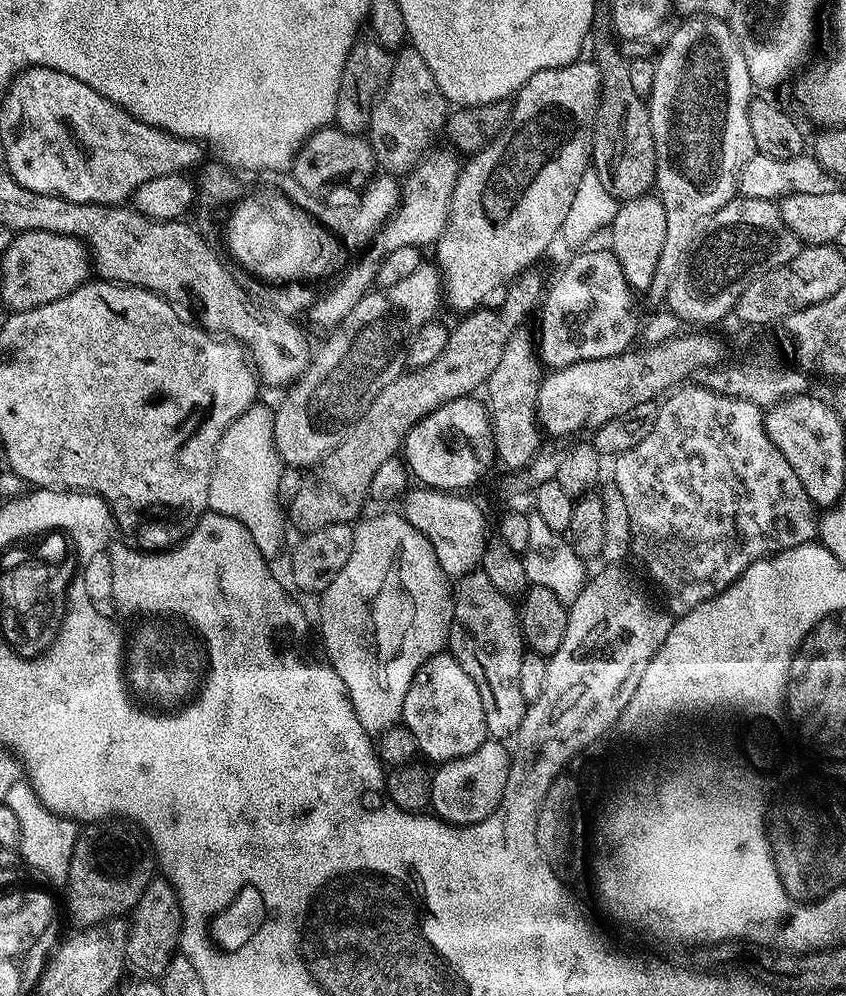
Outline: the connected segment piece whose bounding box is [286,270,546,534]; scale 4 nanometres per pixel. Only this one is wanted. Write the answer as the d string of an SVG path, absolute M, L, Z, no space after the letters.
M536 270L521 272L511 287L503 293L504 301L497 308L481 306L467 313L463 317L464 321L457 328L453 327L449 331L446 350L442 350L442 354L430 366L405 371L404 375L390 382L390 386L386 386L382 394L378 394L378 398L370 402L367 410L360 415L360 419L348 429L344 441L330 454L326 454L326 458L322 458L319 464L304 472L304 488L298 494L298 498L294 498L294 502L286 508L286 516L291 527L293 524L294 527L301 528L299 530L301 533L307 534L322 526L352 524L361 515L359 512L363 510L364 504L366 505L370 481L374 479L378 466L382 466L382 462L393 459L401 451L405 434L423 416L434 411L440 404L450 402L454 398L473 395L477 391L475 388L483 389L487 385L494 368L502 358L503 351L506 350L506 344L518 332L521 327L519 324L532 311L532 315L537 311L545 292L546 280L544 284L543 278L536 273Z

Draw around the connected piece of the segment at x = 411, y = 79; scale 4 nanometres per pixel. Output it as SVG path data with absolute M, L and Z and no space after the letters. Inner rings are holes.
M404 46L395 53L388 81L380 89L372 105L370 122L366 139L372 146L377 165L388 174L404 174L409 171L433 147L432 139L443 133L444 124L448 120L450 105L448 99L438 90L438 82L434 82L434 74L430 74L430 66L426 66L422 54L410 46Z

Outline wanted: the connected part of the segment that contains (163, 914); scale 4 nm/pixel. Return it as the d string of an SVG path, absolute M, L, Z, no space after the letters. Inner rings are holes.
M157 874L142 890L135 908L130 913L130 931L126 960L137 968L137 973L148 978L159 978L164 975L166 966L170 966L172 957L177 955L180 947L180 927L184 915L180 912L180 895L167 878ZM132 919L132 920L131 920Z

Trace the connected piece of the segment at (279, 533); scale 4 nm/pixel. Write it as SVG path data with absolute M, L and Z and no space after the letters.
M257 402L228 427L222 442L218 442L208 487L208 508L242 522L250 530L254 546L266 558L279 554L284 544L284 524L286 528L286 516L277 500L282 461L274 446L272 414L271 407Z

